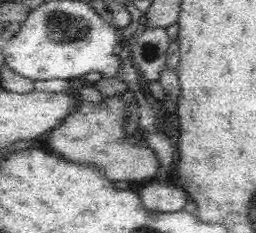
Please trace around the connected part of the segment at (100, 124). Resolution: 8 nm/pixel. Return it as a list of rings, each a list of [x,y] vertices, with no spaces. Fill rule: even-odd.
[[[96,97],[92,103],[84,103],[75,108],[75,112],[66,117],[60,125],[49,133],[48,148],[71,160],[74,164],[93,165],[94,169],[104,173],[105,179],[116,184],[135,185],[148,180],[158,171],[158,159],[152,149],[138,139],[124,135],[124,119],[126,119],[124,103],[116,99],[100,99]]]

